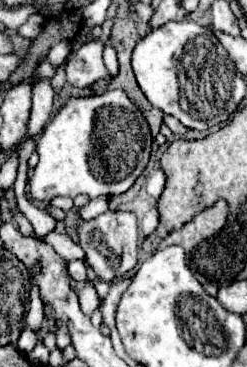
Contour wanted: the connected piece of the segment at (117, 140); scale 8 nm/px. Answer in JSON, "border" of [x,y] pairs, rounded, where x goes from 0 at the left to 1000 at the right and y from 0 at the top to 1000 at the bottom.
{"border":[[[449,243],[409,259],[279,264],[150,384],[158,444],[117,488],[117,531],[158,548],[206,548],[247,531],[457,537],[506,526],[579,471],[611,390],[603,341],[506,248]]]}

